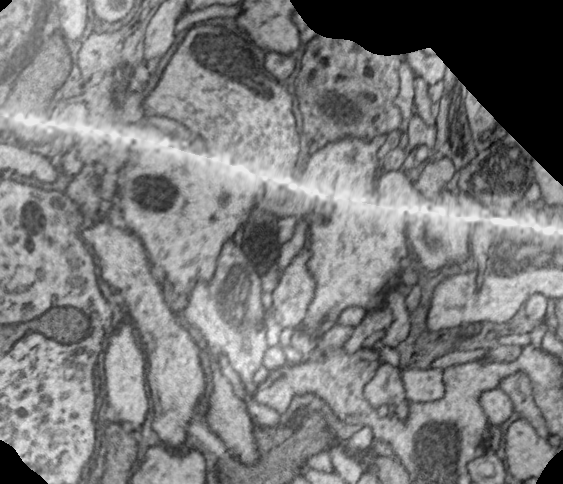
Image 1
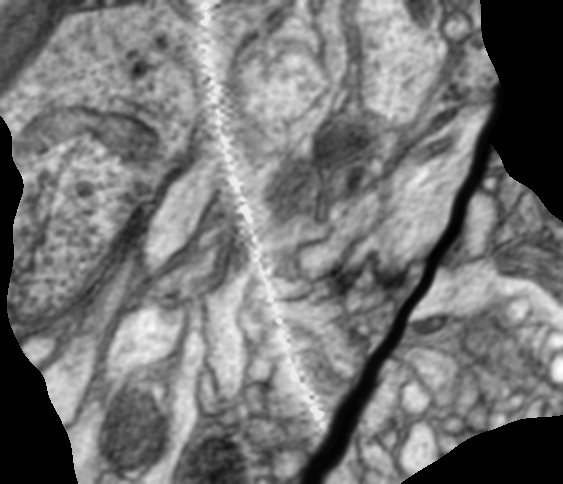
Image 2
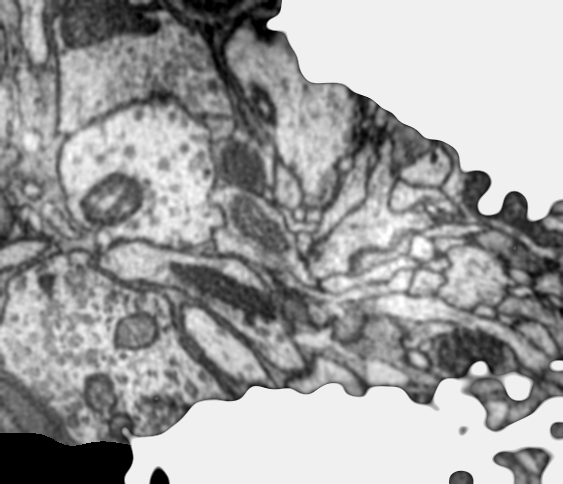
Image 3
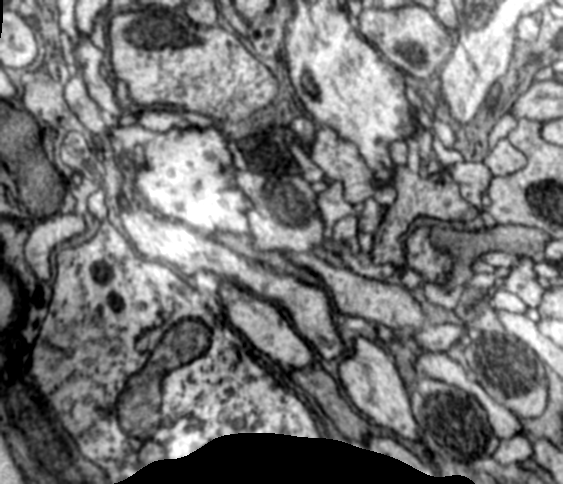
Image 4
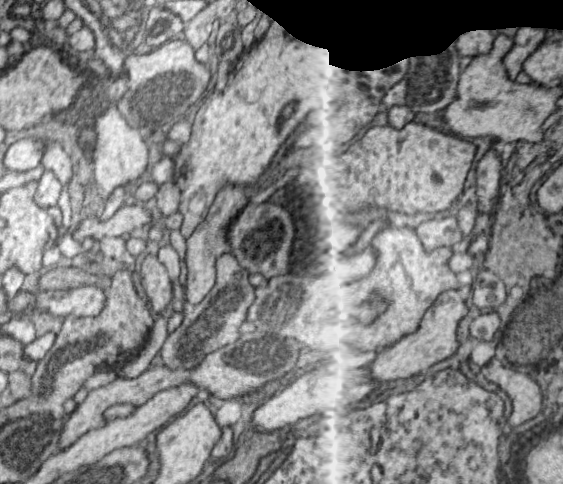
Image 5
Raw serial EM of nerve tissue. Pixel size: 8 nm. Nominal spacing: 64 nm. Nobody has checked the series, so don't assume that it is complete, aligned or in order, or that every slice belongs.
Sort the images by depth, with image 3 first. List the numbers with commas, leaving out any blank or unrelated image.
3, 1, 4, 2, 5

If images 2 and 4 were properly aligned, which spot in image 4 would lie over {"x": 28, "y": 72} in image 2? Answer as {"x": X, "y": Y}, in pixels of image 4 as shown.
{"x": 62, "y": 420}

